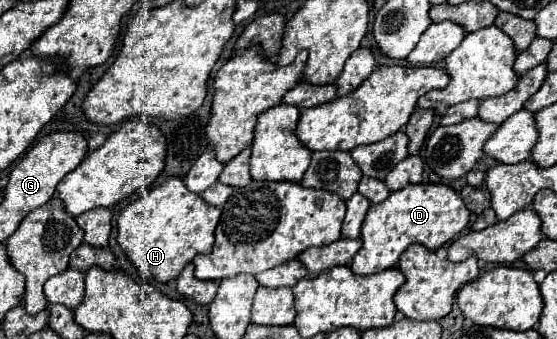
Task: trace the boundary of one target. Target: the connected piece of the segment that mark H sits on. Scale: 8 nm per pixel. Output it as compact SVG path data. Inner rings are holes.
M168 178L164 184L146 190L138 200L122 208L116 242L142 278L168 282L174 280L196 254L210 252L218 218L220 210L190 192L182 184L182 178Z

